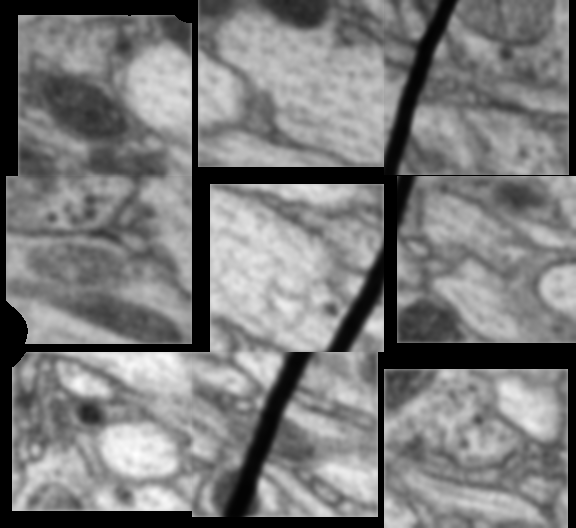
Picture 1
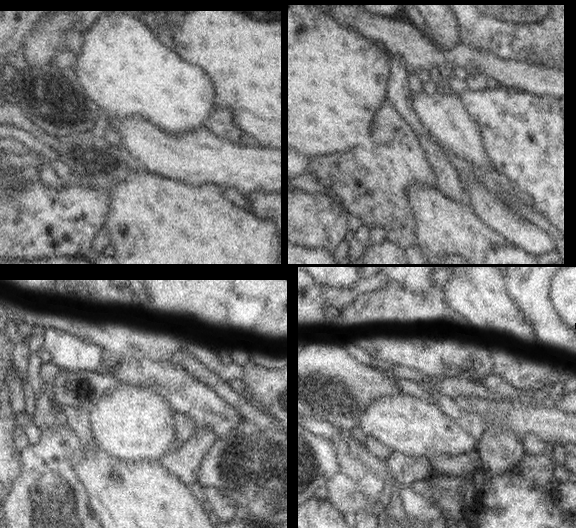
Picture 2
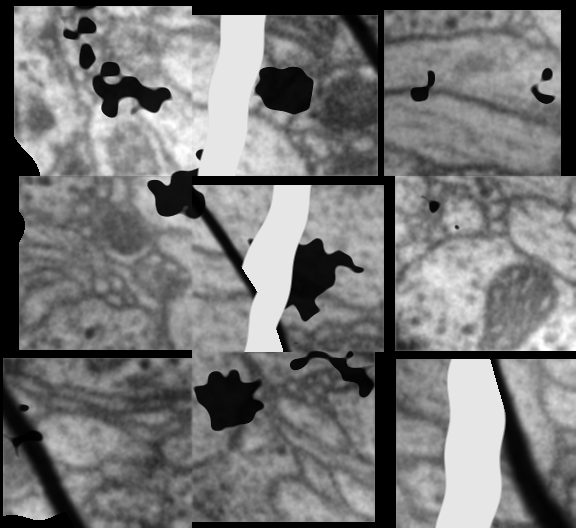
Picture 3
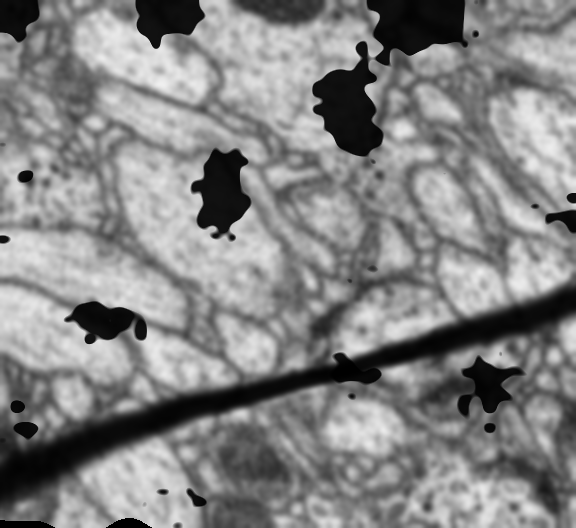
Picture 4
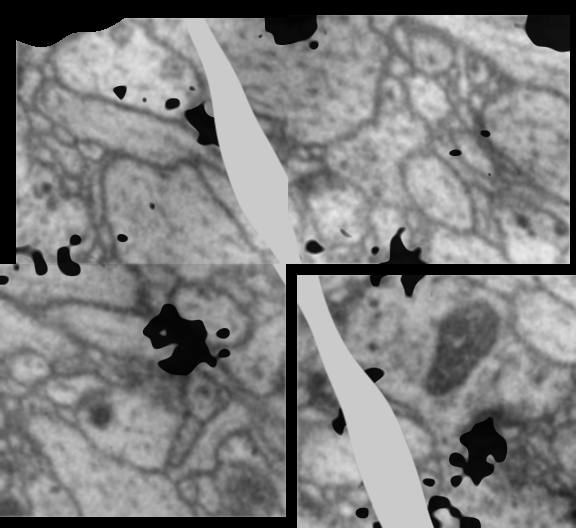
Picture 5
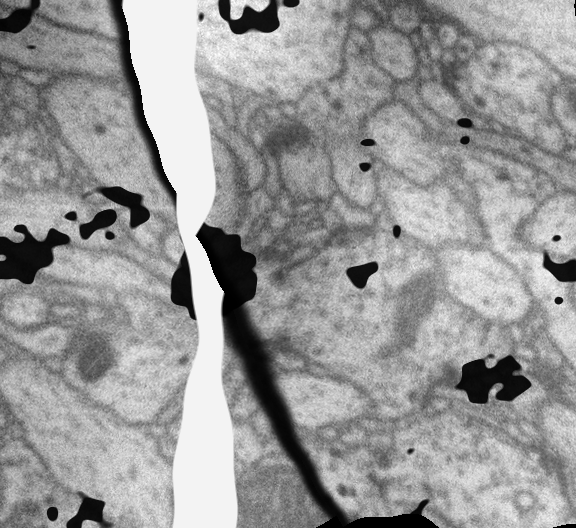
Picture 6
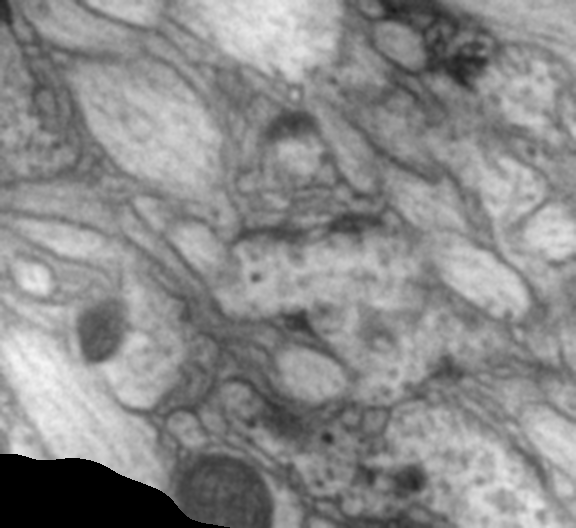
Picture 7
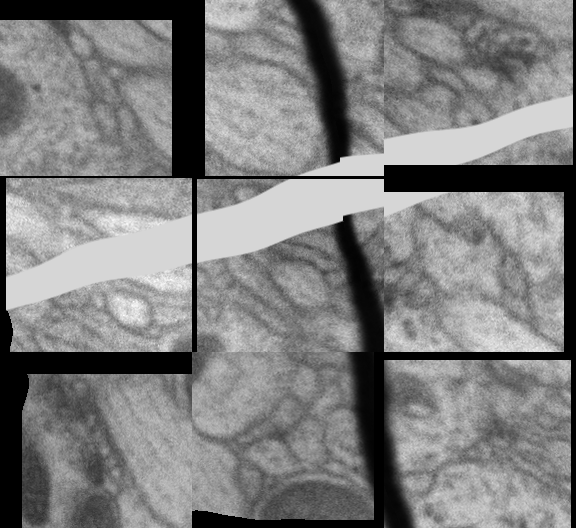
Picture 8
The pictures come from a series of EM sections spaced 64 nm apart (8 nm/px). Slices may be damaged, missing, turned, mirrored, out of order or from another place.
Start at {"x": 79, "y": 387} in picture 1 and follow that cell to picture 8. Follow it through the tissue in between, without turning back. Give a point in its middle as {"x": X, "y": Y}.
{"x": 131, "y": 308}

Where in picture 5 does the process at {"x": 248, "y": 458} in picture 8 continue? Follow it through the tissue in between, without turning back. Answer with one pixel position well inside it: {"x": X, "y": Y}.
{"x": 210, "y": 496}

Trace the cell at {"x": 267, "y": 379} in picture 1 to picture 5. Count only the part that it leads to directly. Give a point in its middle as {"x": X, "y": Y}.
{"x": 215, "y": 315}

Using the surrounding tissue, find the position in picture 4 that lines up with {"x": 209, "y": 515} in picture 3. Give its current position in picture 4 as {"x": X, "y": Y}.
{"x": 358, "y": 198}

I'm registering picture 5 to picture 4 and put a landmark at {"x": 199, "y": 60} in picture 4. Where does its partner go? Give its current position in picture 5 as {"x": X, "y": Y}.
{"x": 191, "y": 75}

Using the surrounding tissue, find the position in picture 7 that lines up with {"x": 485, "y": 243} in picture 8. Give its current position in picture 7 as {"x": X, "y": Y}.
{"x": 443, "y": 183}

